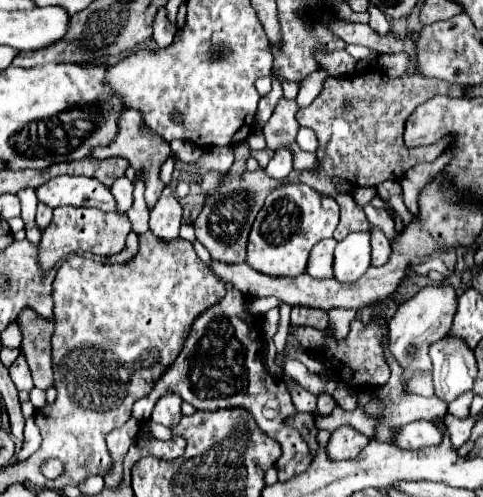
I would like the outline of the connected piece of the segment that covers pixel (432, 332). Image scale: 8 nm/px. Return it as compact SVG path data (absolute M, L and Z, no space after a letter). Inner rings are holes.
M430 285L420 289L410 301L398 305L394 317L388 323L388 349L398 361L402 371L402 383L406 383L416 371L432 371L428 347L448 335L450 321L454 319L456 291L450 285Z

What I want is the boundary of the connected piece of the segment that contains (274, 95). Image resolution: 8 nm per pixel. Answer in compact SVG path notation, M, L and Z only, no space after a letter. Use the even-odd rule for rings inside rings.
M274 75L274 77L272 77L272 91L270 91L268 95L264 95L258 103L256 125L258 125L260 129L268 123L268 119L270 119L270 115L272 115L276 103L278 103L282 97L282 79L280 79L278 75Z

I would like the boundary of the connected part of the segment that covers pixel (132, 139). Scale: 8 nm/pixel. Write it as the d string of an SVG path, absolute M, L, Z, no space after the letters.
M128 109L122 111L122 115L118 117L118 133L116 137L106 145L106 147L94 147L90 151L92 159L106 159L106 157L124 157L130 161L130 165L134 167L136 173L142 173L144 181L146 181L146 203L152 209L158 201L158 193L164 189L164 183L160 181L160 165L168 159L170 155L170 145L166 141L162 141L162 137L150 133L150 129L146 129L146 125L142 125L142 119L138 117L136 109Z

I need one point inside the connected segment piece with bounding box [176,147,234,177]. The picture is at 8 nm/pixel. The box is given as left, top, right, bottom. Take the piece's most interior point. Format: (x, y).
(220, 160)

